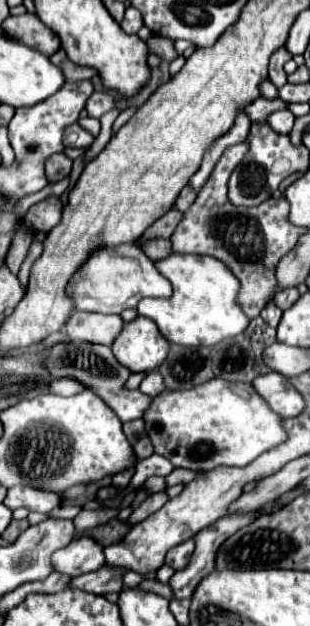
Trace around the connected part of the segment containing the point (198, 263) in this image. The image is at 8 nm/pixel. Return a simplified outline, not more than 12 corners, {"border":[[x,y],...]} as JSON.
{"border":[[220,260],[156,262],[168,300],[142,300],[170,344],[214,346],[250,320]]}

